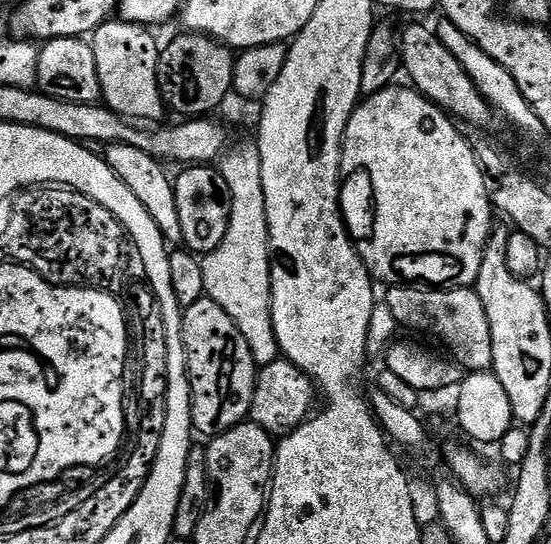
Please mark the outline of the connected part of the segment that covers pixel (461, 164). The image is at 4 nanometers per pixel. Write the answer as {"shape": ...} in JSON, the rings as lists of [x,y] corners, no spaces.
{"shape":[[[394,85],[374,95],[364,96],[351,113],[345,130],[345,141],[341,148],[341,218],[345,221],[345,230],[353,241],[361,260],[369,268],[374,280],[385,282],[385,285],[424,285],[429,289],[448,289],[450,287],[473,287],[479,277],[479,265],[483,261],[485,246],[489,233],[494,226],[495,208],[489,201],[489,190],[485,184],[486,177],[477,164],[477,158],[468,138],[461,135],[462,128],[437,104],[425,98],[412,86]]]}

